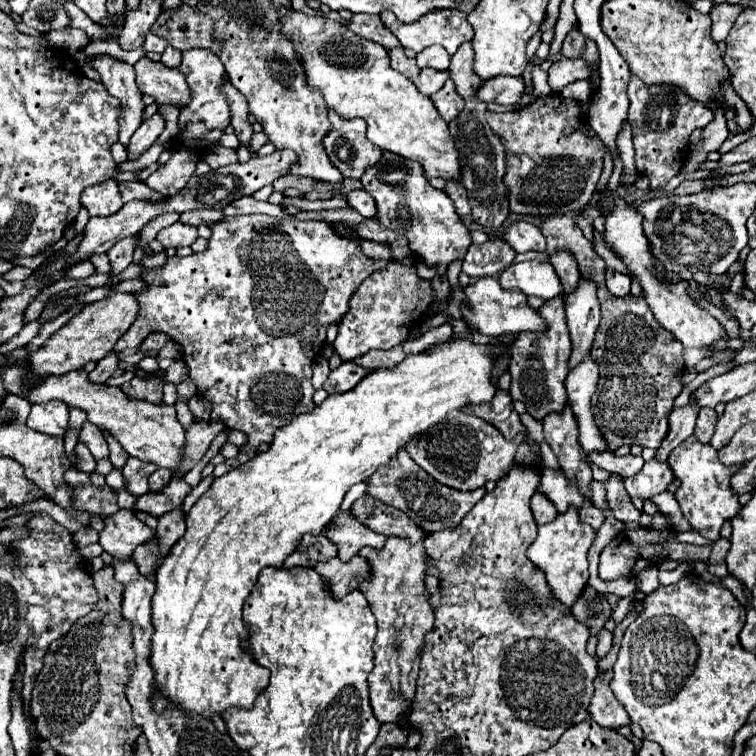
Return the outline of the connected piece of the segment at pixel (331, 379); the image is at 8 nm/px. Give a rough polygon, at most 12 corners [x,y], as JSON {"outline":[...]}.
{"outline":[[341,363],[323,385],[327,393],[345,393],[369,371]]}

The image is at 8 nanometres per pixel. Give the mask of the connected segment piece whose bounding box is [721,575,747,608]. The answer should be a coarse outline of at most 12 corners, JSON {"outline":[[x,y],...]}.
{"outline":[[731,575],[721,582],[735,595],[745,608],[747,597],[741,583]]}

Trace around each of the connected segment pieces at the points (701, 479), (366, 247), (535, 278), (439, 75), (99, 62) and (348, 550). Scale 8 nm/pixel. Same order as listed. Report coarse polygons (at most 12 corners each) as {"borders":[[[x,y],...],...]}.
{"borders":[[[695,435],[667,459],[691,529],[719,539],[741,505],[735,471]],[[359,243],[367,259],[391,261],[391,247]],[[513,263],[503,289],[553,299],[561,281],[551,263]],[[421,69],[413,79],[423,95],[433,95],[449,79],[449,71]],[[113,55],[89,63],[107,91],[123,103],[119,141],[141,125],[145,107],[135,69]],[[339,511],[323,531],[349,561],[361,547],[381,549],[385,535]]]}

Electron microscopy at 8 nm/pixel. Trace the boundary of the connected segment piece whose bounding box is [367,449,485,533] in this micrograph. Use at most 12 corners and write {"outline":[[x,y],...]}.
{"outline":[[405,449],[369,479],[369,495],[429,533],[455,527],[485,489],[455,491]]}

